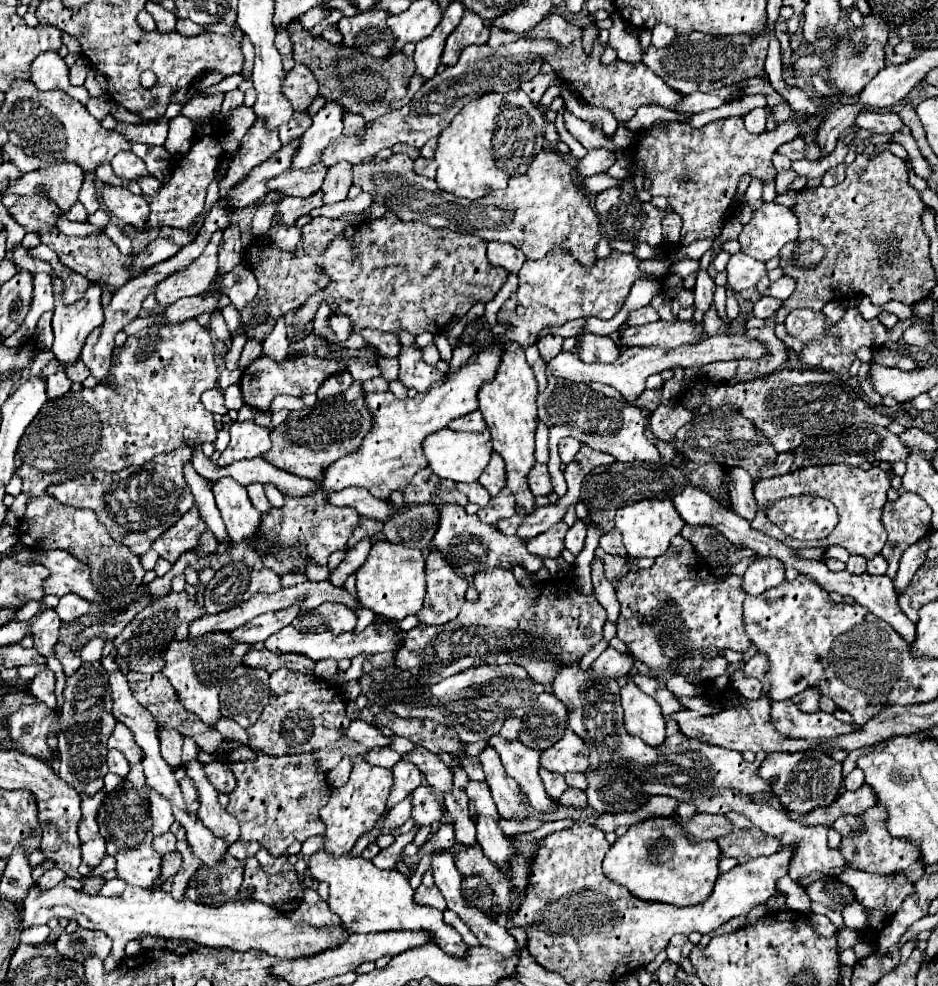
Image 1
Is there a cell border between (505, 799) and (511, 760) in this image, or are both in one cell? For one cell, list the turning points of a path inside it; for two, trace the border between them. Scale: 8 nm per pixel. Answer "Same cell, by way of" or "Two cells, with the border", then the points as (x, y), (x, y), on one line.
Two cells, with the border (489, 747), (497, 752), (506, 774), (514, 778), (519, 784), (524, 798)

